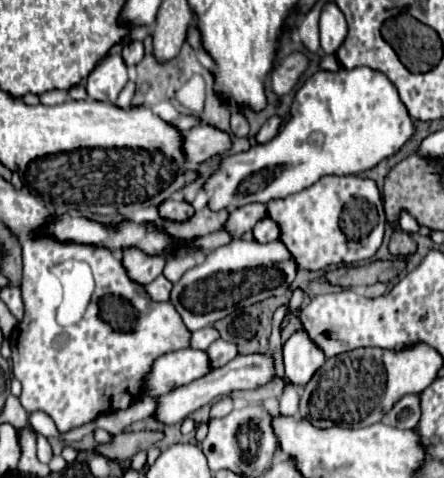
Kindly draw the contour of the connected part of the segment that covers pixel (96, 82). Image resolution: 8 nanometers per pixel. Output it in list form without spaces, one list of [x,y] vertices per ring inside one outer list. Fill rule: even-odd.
[[[111,54],[103,58],[87,80],[87,94],[91,100],[115,104],[117,94],[127,84],[127,66],[121,58],[121,54]]]

